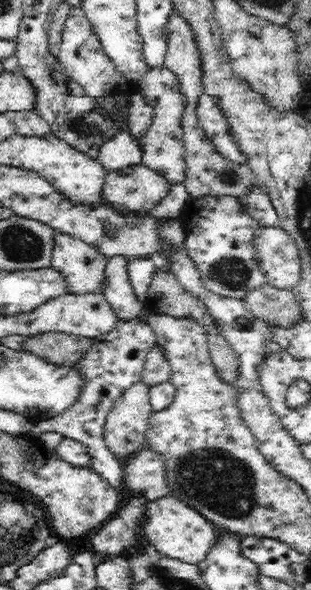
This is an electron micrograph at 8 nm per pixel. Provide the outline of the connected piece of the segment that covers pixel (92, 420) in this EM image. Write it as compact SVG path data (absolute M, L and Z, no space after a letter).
M143 314L130 318L119 317L111 331L88 339L87 348L72 365L82 381L74 402L55 417L37 421L31 437L35 440L42 433L57 432L75 438L85 444L91 457L91 467L120 490L123 485L123 460L113 452L105 438L107 418L110 417L115 402L122 397L123 391L141 381L147 357L156 345L155 330Z

